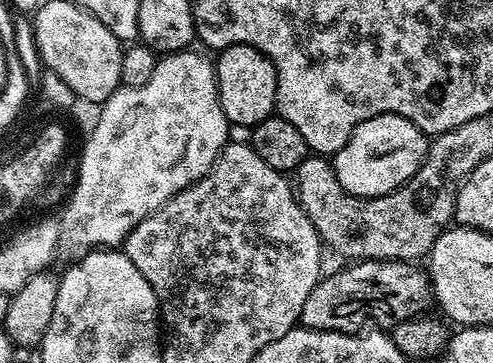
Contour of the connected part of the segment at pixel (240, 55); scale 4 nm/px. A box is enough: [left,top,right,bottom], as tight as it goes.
[214,44,277,130]

